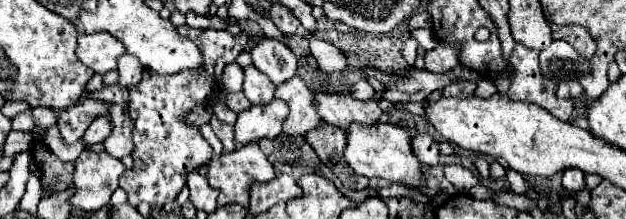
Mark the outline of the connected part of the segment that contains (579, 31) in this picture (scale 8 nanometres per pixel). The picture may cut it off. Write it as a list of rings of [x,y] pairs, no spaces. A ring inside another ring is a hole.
[[[551,25],[553,31],[555,31],[555,37],[557,39],[563,39],[567,43],[571,43],[583,57],[591,57],[593,51],[595,51],[595,41],[591,39],[591,35],[587,33],[585,27],[581,25],[569,25],[569,27],[557,27],[557,25]]]

